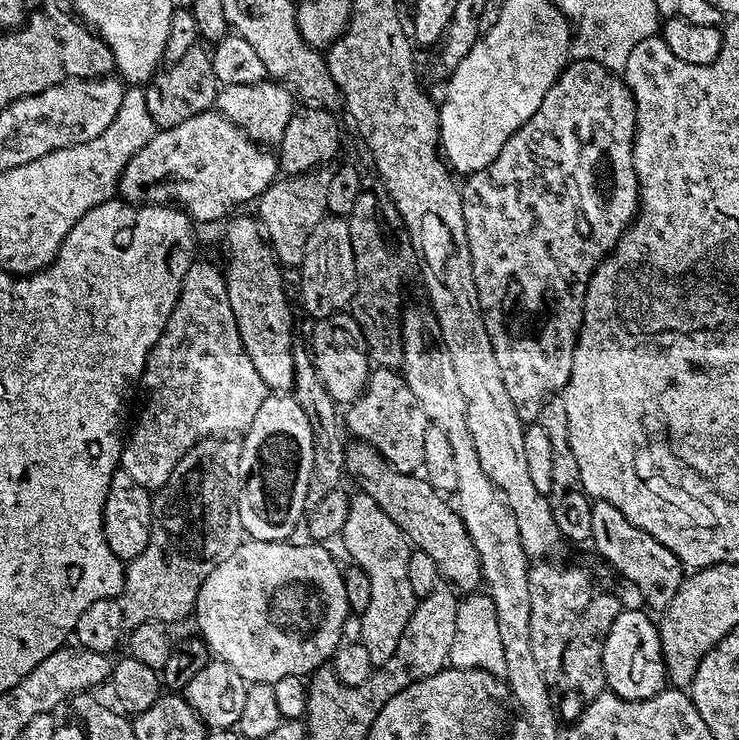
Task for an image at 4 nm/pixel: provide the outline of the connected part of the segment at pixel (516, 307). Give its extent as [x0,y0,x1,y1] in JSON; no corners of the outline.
[460,58,640,422]

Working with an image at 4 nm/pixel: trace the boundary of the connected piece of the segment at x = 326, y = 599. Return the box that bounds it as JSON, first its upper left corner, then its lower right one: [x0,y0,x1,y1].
[194,539,350,684]

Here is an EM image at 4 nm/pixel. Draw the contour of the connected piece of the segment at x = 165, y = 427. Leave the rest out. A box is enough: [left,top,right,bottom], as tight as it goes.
[119,262,270,490]

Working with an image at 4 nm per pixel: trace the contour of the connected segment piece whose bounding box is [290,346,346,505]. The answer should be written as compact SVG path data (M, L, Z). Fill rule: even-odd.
M300 346L293 347L292 358L294 360L294 382L290 392L295 396L298 406L306 413L306 418L312 427L312 473L310 474L310 486L308 487L309 505L322 502L326 494L337 487L341 479L345 479L344 450L345 441L340 441L340 428L342 432L342 420L336 417L338 405L330 398L326 386L318 378L318 370L314 366L309 349Z

